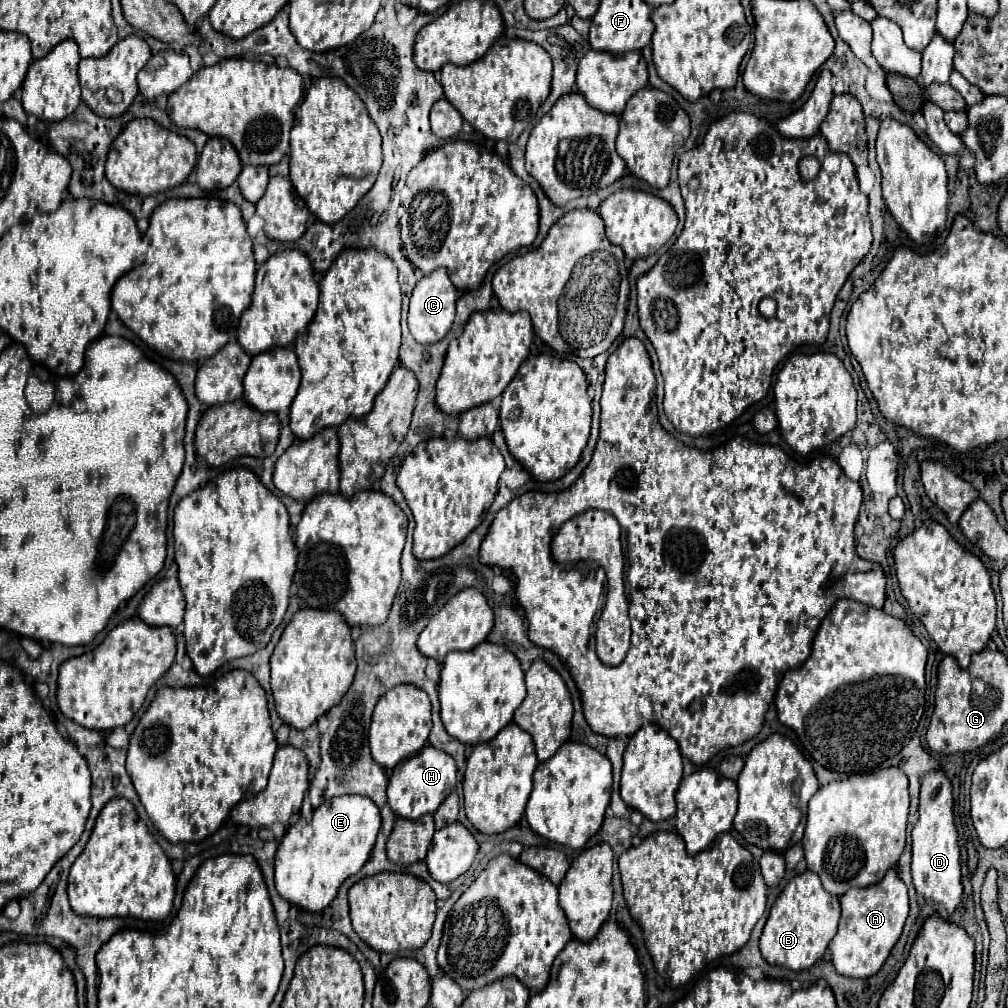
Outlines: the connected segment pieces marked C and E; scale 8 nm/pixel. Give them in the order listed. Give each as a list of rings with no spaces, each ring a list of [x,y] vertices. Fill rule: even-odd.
[[[438,268],[432,274],[424,276],[416,284],[416,288],[412,290],[412,296],[410,296],[410,312],[408,312],[408,328],[410,328],[410,334],[414,336],[416,342],[436,344],[436,342],[440,342],[450,332],[452,322],[454,322],[454,316],[456,316],[456,288],[450,282],[446,270]]]
[[[342,796],[318,806],[310,820],[300,818],[290,824],[278,844],[274,866],[278,894],[306,912],[322,912],[336,898],[342,882],[366,864],[378,830],[378,806],[366,796]]]

